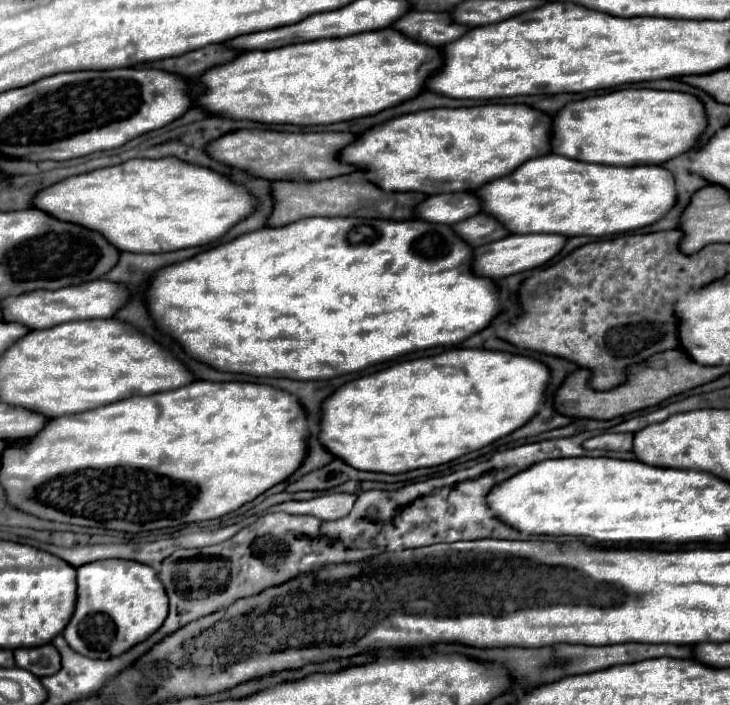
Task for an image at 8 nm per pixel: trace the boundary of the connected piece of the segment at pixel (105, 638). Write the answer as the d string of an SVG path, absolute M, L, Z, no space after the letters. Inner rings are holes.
M103 559L77 569L77 605L63 637L71 649L85 657L111 659L153 635L165 617L167 593L153 567L125 559Z

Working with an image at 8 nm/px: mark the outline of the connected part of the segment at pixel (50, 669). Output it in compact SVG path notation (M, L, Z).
M41 645L33 649L15 649L15 665L31 671L37 677L53 675L61 669L61 657L53 645Z

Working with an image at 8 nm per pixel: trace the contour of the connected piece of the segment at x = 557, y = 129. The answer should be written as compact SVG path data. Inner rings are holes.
M619 89L569 101L553 115L551 147L555 155L603 165L659 165L685 153L705 131L707 119L697 97L679 91Z

